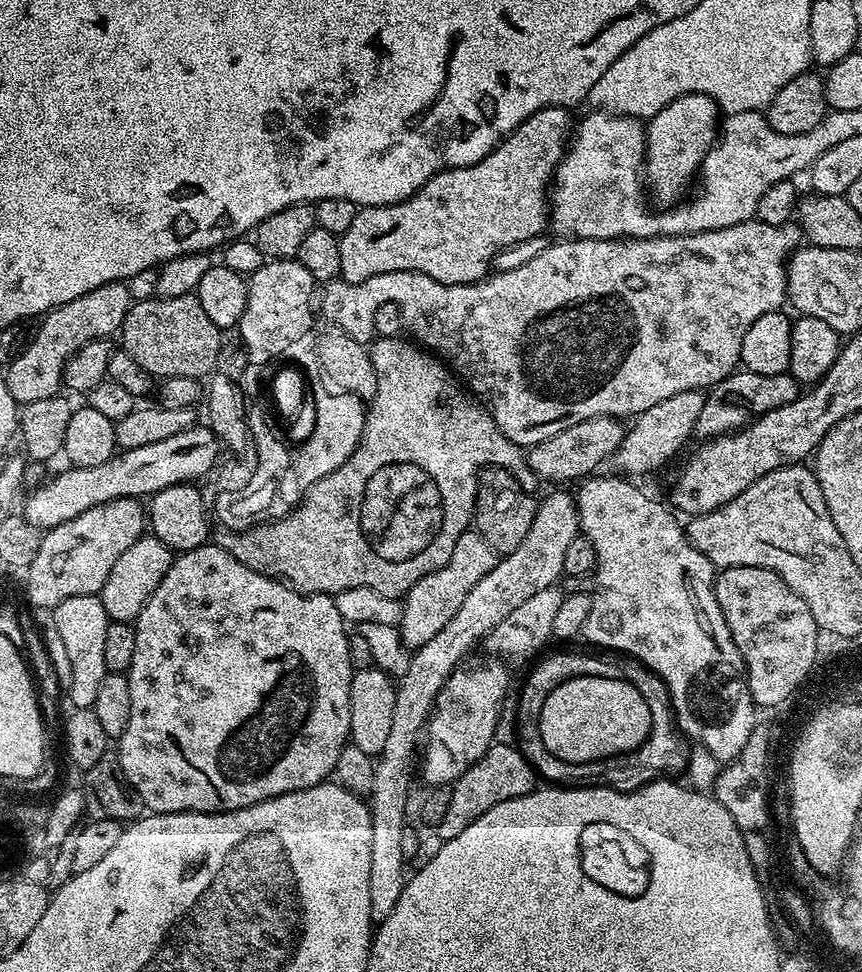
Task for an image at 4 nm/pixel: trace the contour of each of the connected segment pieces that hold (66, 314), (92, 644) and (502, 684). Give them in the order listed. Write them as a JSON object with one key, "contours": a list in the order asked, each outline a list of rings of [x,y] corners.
{"contours":[[[[115,280],[98,286],[98,290],[82,292],[78,298],[51,309],[39,321],[34,342],[30,342],[22,358],[14,358],[14,362],[7,365],[5,372],[8,373],[3,373],[2,379],[17,405],[57,395],[64,383],[64,367],[69,358],[86,342],[115,337],[133,303],[127,283]]],[[[99,595],[66,598],[51,609],[50,623],[58,630],[70,657],[72,677],[66,686],[66,696],[72,699],[72,708],[91,708],[98,694],[98,685],[106,672],[106,626],[109,622],[106,606],[102,606]]],[[[487,659],[469,668],[457,668],[436,695],[422,740],[422,755],[418,760],[419,775],[420,772],[424,775],[428,786],[451,785],[467,768],[474,766],[474,762],[478,762],[478,758],[482,758],[482,754],[486,754],[488,747],[493,744],[500,704],[510,691],[509,669],[499,659]]]]}

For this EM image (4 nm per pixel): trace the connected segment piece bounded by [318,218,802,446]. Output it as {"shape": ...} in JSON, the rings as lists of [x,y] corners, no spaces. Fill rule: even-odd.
{"shape":[[[753,218],[746,222],[738,222],[734,226],[691,232],[685,236],[655,236],[645,240],[564,238],[556,243],[560,244],[552,244],[549,248],[542,249],[525,264],[520,264],[509,272],[497,271],[476,284],[443,284],[421,272],[378,274],[374,278],[366,278],[366,282],[346,282],[342,278],[331,280],[319,289],[318,312],[319,315],[320,312],[324,315],[323,319],[327,323],[342,326],[342,330],[346,330],[350,338],[354,338],[359,344],[367,345],[374,336],[372,313],[375,308],[384,302],[397,303],[401,308],[401,322],[407,335],[415,343],[439,357],[455,375],[457,372],[461,376],[459,379],[463,387],[473,397],[482,401],[494,418],[498,430],[502,430],[502,434],[506,434],[510,442],[531,446],[558,434],[558,430],[566,430],[566,426],[578,426],[578,422],[586,422],[586,418],[635,418],[650,410],[650,406],[655,406],[657,402],[671,398],[673,394],[682,394],[686,390],[711,390],[721,384],[727,376],[737,371],[742,338],[746,338],[746,330],[750,330],[750,326],[754,326],[755,320],[762,318],[762,314],[779,312],[785,307],[788,295],[788,257],[801,247],[802,229],[796,222],[782,226],[766,226],[766,222]]]}

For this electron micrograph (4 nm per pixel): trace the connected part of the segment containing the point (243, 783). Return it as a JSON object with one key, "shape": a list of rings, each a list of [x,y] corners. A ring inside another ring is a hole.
{"shape":[[[215,542],[179,553],[166,578],[150,594],[150,602],[134,621],[134,662],[127,670],[130,682],[130,726],[118,741],[120,765],[149,813],[158,812],[233,812],[282,794],[306,790],[325,783],[335,773],[336,763],[351,734],[350,692],[354,669],[348,649],[349,629],[331,595],[306,596],[295,592],[273,576],[263,576],[250,566],[242,566],[226,549]]]}

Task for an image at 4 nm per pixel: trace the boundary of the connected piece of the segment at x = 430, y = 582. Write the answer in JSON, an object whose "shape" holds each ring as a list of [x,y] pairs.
{"shape":[[[469,530],[460,535],[458,542],[454,542],[454,554],[450,554],[445,564],[422,577],[403,597],[404,616],[398,627],[404,644],[410,650],[415,650],[430,642],[430,638],[434,638],[434,634],[438,634],[438,630],[442,630],[442,626],[446,626],[450,618],[458,614],[466,594],[470,594],[470,590],[474,590],[475,584],[482,582],[490,570],[494,570],[497,559],[498,554],[479,532]]]}

